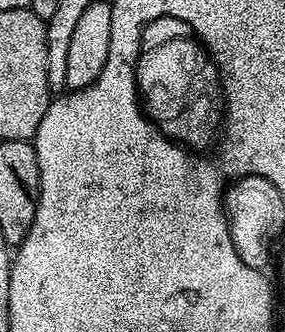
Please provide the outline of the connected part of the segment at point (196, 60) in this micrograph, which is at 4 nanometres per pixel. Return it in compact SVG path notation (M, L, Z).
M189 30L170 36L163 40L163 46L170 52L148 52L136 58L136 74L134 82L138 85L140 107L150 120L168 139L175 144L191 150L206 150L219 139L220 129L224 123L224 101L222 99L222 83L214 65L214 59L206 49L198 43L197 36Z

